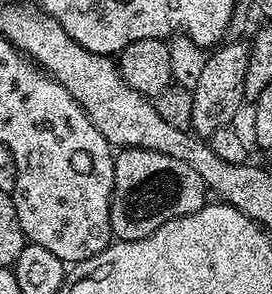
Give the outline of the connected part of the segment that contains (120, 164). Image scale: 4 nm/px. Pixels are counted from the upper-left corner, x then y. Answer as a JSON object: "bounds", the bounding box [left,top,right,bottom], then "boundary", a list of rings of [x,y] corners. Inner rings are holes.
{"bounds":[110,149,208,241],"boundary":[[[123,149],[115,156],[114,194],[110,196],[110,229],[118,241],[139,241],[144,239],[148,235],[155,233],[160,227],[164,227],[164,223],[168,223],[172,219],[180,219],[184,215],[192,215],[196,210],[207,204],[207,201],[208,190],[206,184],[200,179],[200,175],[196,175],[196,171],[192,171],[192,167],[188,167],[188,163],[180,163],[180,159],[172,159],[172,155],[160,155],[160,151],[148,151],[147,149]]]}

